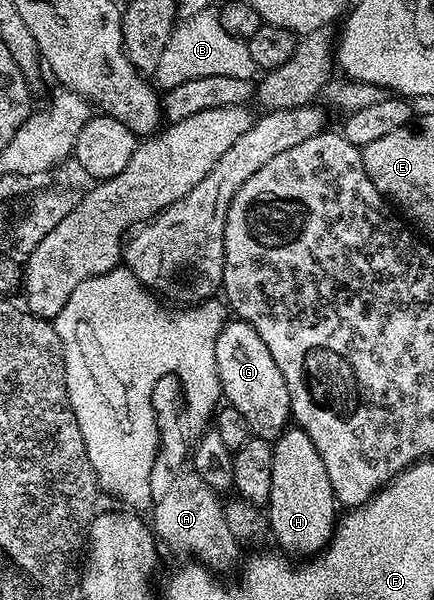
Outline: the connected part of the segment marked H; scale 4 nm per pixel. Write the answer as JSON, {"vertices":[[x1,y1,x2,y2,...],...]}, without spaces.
{"vertices":[[289,425,271,444,270,497,266,504,268,529,281,552,312,557,324,550,338,522,336,494,314,441,298,426]]}

